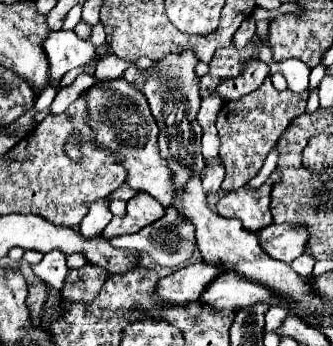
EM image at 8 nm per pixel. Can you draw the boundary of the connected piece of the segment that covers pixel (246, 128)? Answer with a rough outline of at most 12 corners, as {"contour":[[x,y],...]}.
{"contour":[[261,87],[217,117],[221,189],[243,187],[283,129],[305,91]]}

